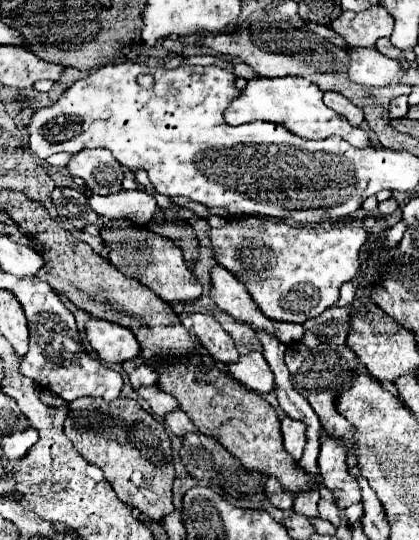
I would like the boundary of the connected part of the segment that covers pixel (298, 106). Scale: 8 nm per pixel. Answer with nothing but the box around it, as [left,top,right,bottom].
[224,77,370,147]

